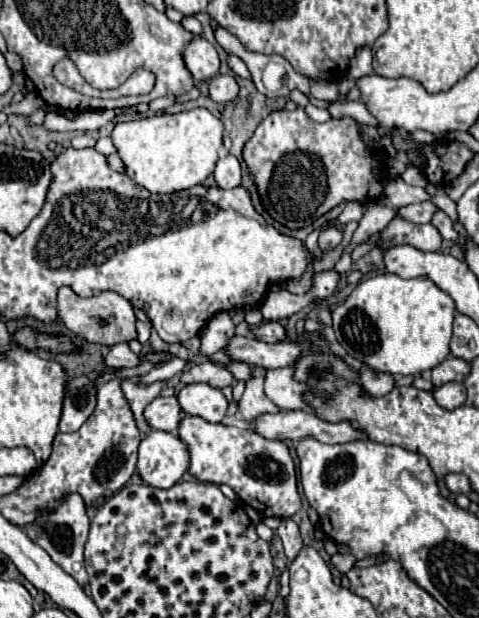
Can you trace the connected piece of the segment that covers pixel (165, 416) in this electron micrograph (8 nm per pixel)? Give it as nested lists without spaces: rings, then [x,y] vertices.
[[[157,397],[145,409],[145,421],[149,427],[173,433],[181,421],[181,409],[175,397]]]

